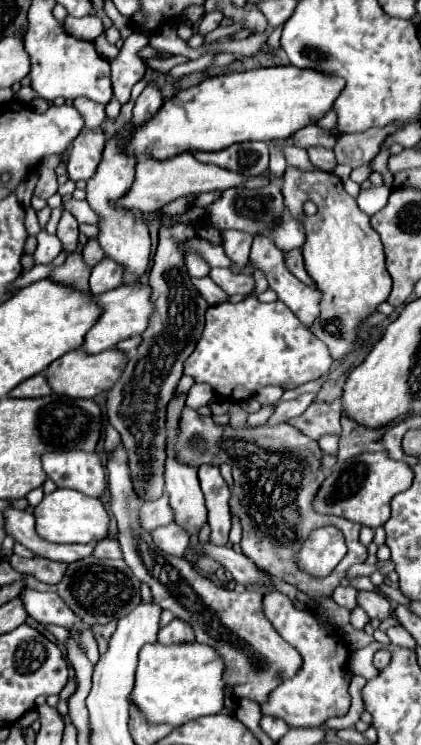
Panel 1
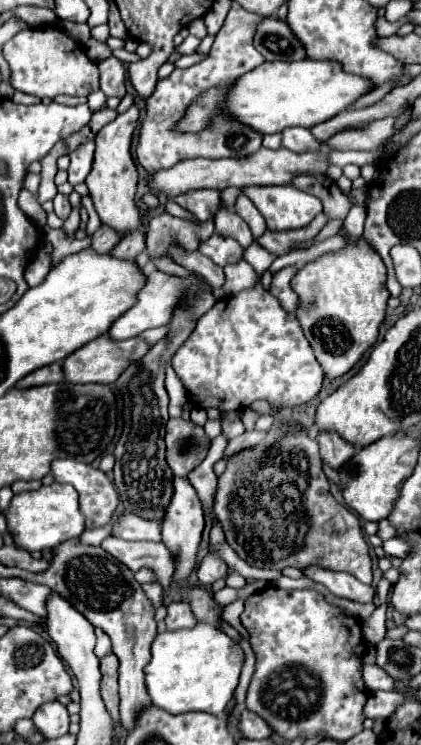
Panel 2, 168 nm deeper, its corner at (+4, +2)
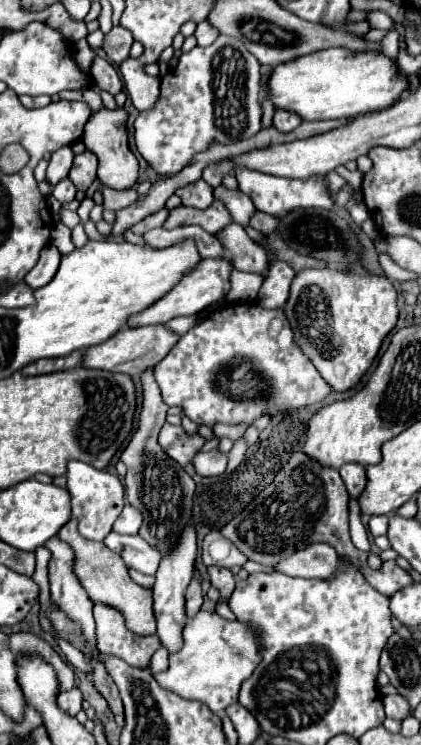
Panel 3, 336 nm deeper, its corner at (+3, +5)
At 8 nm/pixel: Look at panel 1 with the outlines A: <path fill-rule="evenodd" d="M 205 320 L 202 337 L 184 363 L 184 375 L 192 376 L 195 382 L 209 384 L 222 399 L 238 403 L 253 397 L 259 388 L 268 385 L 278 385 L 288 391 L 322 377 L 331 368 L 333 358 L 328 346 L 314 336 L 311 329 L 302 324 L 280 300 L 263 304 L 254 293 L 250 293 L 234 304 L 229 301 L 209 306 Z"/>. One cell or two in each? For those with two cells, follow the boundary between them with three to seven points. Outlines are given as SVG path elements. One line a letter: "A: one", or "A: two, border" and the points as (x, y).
A: one

